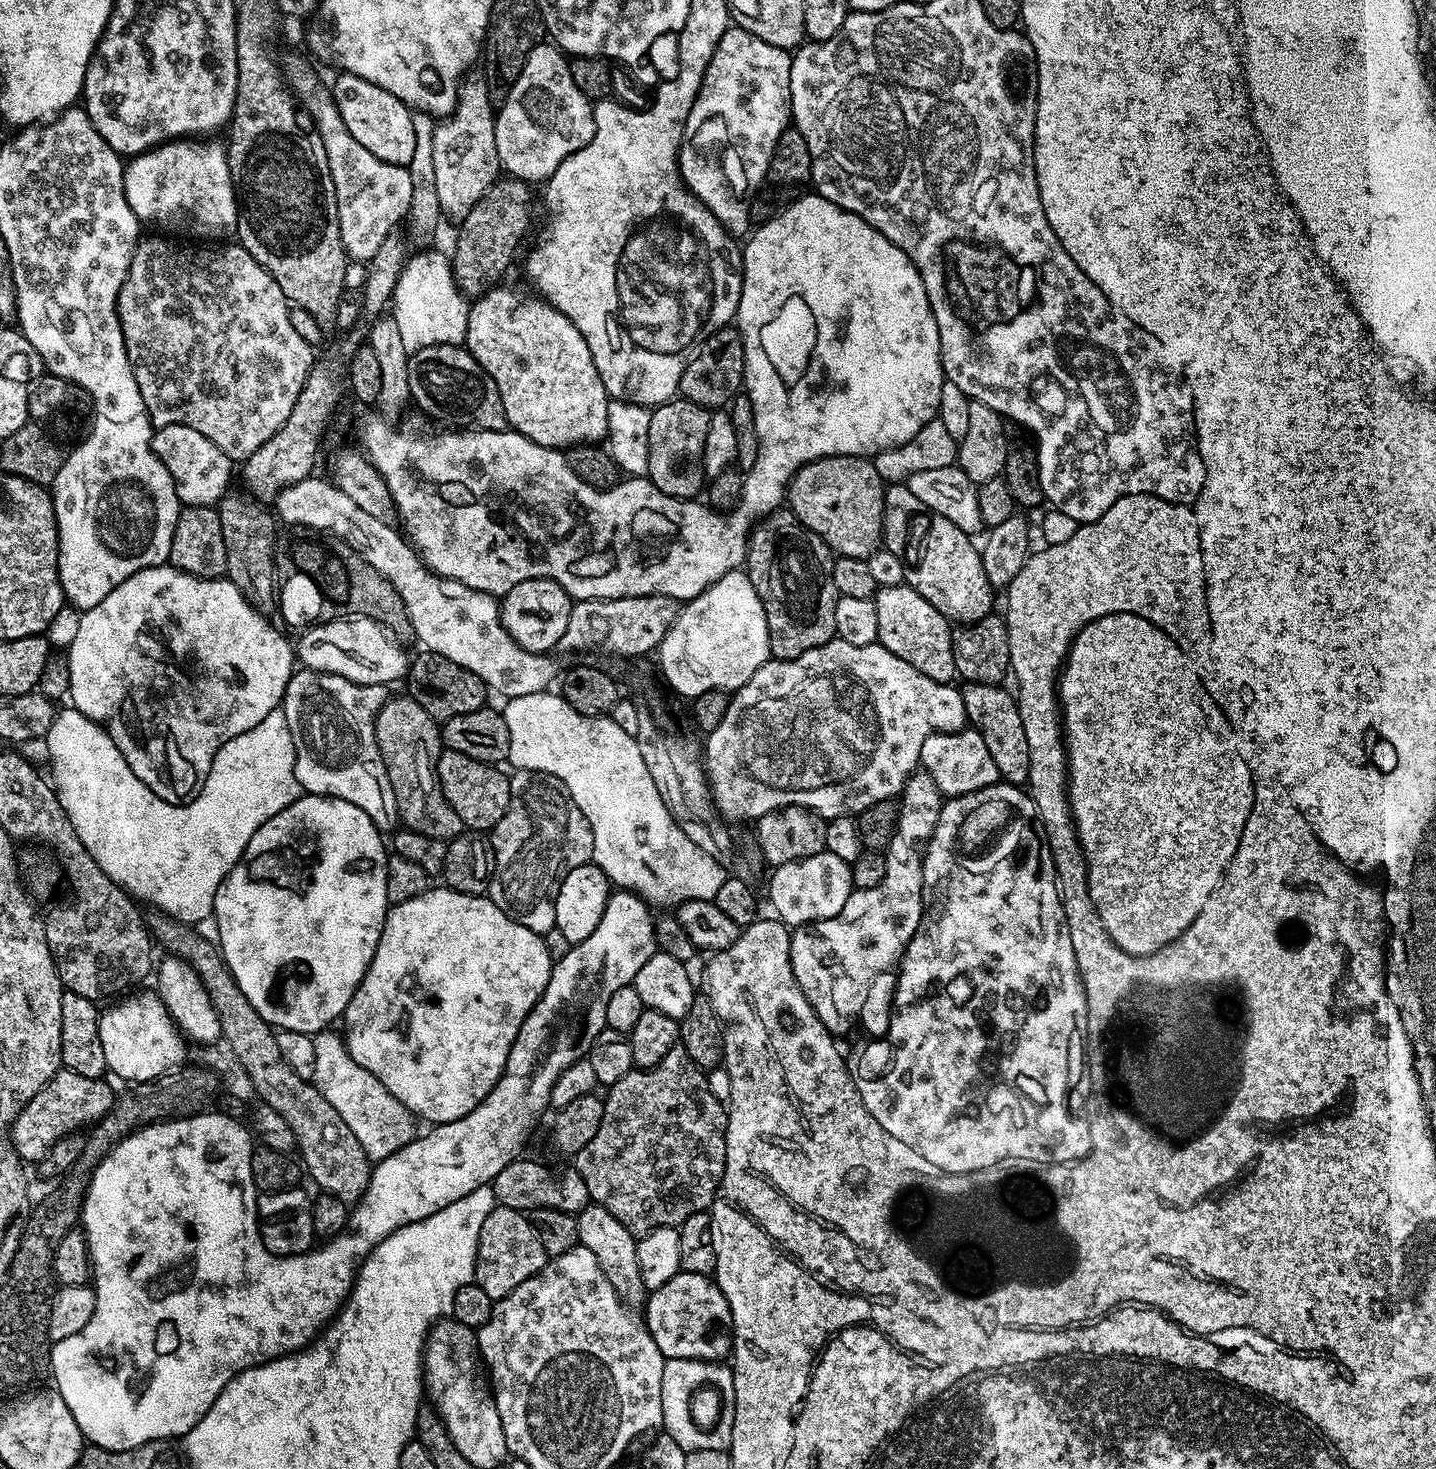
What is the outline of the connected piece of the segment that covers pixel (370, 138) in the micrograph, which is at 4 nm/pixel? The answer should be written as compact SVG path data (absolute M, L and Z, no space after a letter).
M349 72L337 77L331 82L330 91L346 130L382 162L407 166L414 158L414 124L408 105L382 90L382 86L366 82L366 78L358 78Z

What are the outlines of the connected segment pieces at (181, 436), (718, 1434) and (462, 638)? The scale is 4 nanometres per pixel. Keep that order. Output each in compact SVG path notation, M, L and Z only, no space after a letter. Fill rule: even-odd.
M162 426L152 433L152 453L166 466L170 478L174 480L176 493L181 505L207 504L219 505L222 497L228 495L232 480L234 461L226 455L223 448L214 446L206 434L198 434L198 430L190 430L190 426Z
M678 1358L665 1360L662 1370L662 1428L667 1436L674 1438L685 1452L710 1450L722 1451L732 1447L734 1426L734 1374L727 1363L719 1360L691 1360ZM699 1388L713 1388L720 1395L720 1417L709 1432L703 1432L692 1417L692 1395Z
M313 474L302 482L294 482L294 486L286 486L286 490L276 496L274 512L283 523L285 520L288 524L297 524L295 527L300 530L326 532L351 546L390 582L390 586L394 586L394 590L398 590L408 611L415 639L420 639L427 651L442 654L442 658L458 662L458 666L470 670L470 674L478 674L484 687L493 693L501 692L504 698L511 698L553 687L552 679L556 676L553 657L527 652L510 638L500 620L497 597L476 592L446 576L437 576L424 565L409 541L388 525L387 519L379 520L374 518L374 514L366 514L366 510L342 494L331 479L319 480L318 476Z

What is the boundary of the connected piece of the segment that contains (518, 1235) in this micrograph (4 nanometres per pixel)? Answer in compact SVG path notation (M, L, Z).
M519 1208L492 1209L492 1213L482 1222L482 1232L478 1238L476 1251L476 1271L474 1283L486 1294L490 1294L493 1302L506 1298L526 1278L538 1274L548 1263L549 1257L542 1250L542 1242L538 1242L538 1234L534 1230L531 1219Z

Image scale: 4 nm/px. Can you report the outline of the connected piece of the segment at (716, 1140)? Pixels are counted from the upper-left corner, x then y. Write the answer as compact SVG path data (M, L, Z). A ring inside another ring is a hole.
M679 1046L672 1048L658 1066L633 1067L607 1089L602 1126L598 1126L598 1134L574 1157L574 1167L582 1174L582 1182L586 1182L589 1201L610 1210L634 1234L677 1227L690 1214L708 1212L716 1199L726 1162L728 1114L722 1100L720 1104L719 1098L708 1089L704 1076L707 1076L705 1069L699 1068L694 1058Z

